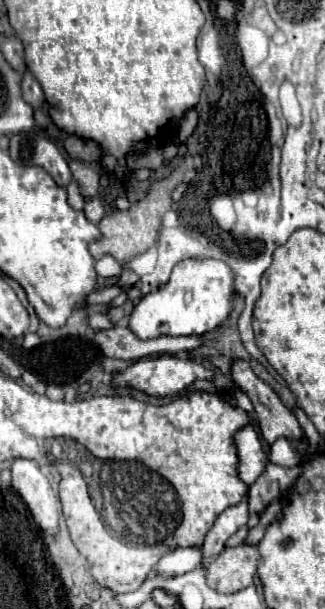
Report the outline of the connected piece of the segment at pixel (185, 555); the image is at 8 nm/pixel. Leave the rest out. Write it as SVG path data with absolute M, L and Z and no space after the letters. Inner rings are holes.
M178 547L174 551L168 551L158 561L158 573L162 575L180 575L188 573L200 565L206 565L210 559L202 553L200 547Z

